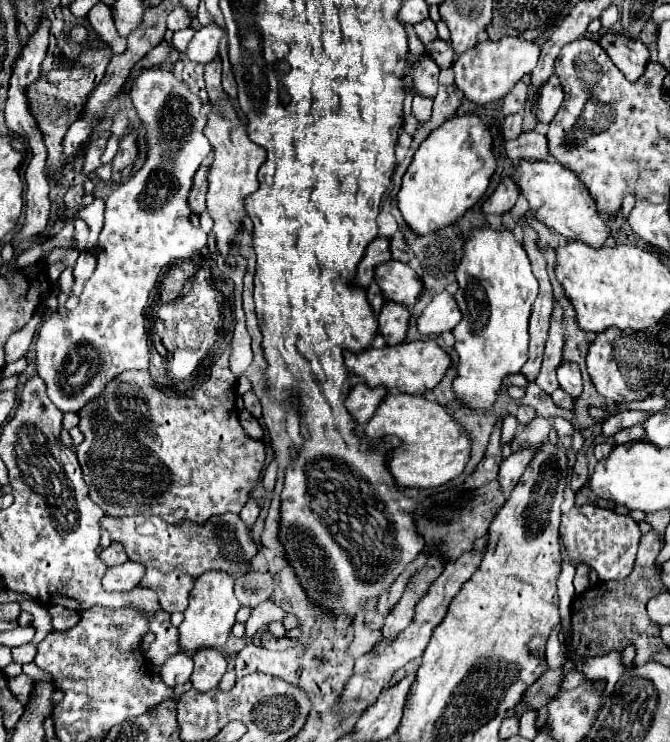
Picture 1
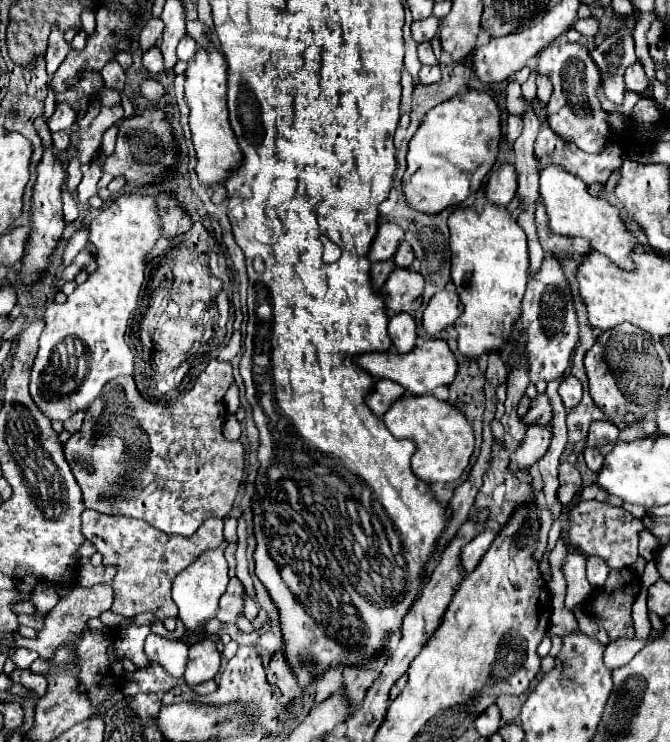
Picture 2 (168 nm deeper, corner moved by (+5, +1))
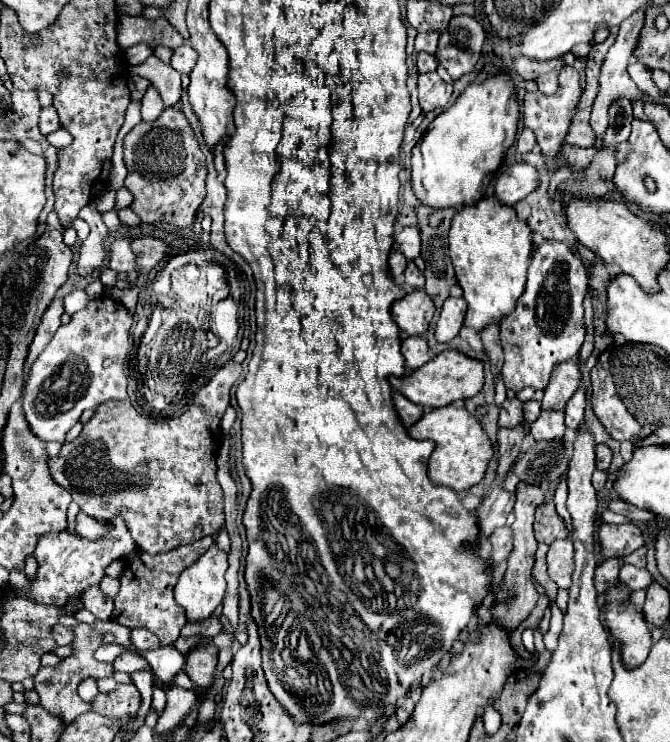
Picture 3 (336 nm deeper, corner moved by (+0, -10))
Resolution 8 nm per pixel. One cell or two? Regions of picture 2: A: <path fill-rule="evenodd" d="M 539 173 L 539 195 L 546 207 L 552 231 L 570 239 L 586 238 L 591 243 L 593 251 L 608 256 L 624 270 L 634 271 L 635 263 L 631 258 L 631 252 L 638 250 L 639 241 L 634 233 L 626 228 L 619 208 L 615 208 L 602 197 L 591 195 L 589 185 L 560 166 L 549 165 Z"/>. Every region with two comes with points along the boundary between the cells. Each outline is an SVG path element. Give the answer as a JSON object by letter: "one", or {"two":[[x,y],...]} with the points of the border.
{"A":"one"}

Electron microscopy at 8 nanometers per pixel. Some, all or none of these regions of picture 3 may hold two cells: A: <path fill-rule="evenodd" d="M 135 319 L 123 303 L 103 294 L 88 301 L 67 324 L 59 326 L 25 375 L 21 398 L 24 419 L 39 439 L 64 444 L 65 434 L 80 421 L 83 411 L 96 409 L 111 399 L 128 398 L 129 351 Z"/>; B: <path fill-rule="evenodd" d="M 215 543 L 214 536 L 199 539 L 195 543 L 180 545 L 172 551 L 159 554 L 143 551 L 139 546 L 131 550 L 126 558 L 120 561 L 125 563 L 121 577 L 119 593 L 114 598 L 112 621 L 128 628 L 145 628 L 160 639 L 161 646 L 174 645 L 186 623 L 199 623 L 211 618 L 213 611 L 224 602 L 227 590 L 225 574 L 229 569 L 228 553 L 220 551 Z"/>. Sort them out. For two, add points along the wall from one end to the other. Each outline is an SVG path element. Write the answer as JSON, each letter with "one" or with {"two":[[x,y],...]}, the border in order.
{"A":"one","B":{"two":[[214,544],[178,576],[174,585],[173,600],[184,611],[187,622]]}}

